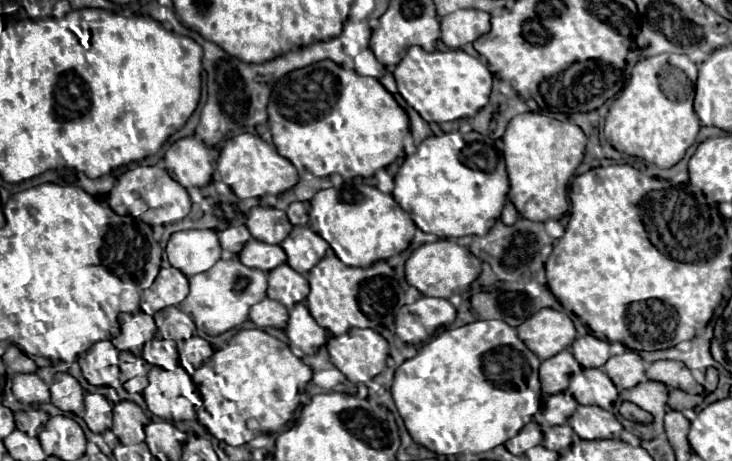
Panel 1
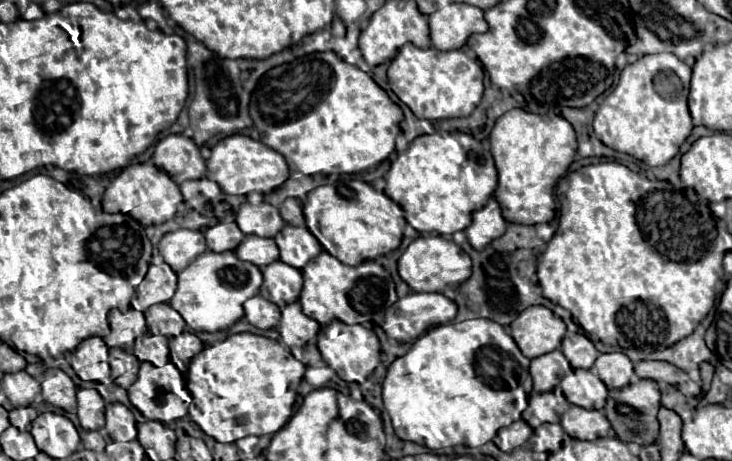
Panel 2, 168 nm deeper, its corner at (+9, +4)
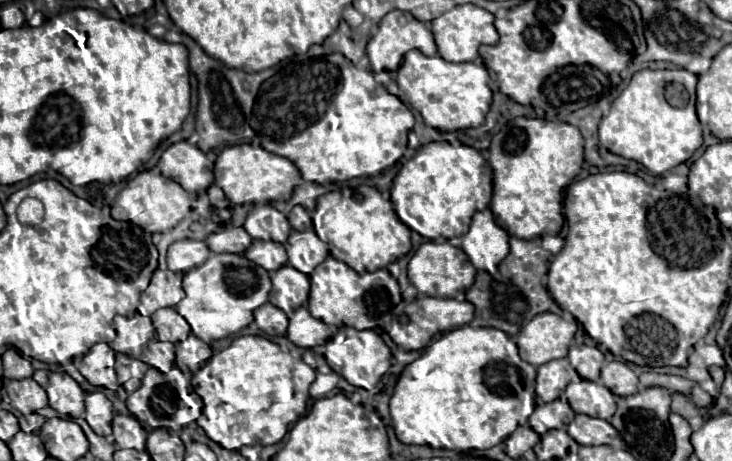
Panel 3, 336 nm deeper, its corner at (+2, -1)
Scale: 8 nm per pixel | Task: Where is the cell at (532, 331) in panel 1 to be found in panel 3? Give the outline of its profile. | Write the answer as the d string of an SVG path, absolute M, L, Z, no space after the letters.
M542 312L520 330L516 344L526 362L532 366L542 366L568 354L574 332L576 322L566 322L558 314Z

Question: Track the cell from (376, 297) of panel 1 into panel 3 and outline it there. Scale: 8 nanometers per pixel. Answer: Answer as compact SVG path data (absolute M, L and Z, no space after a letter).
M328 256L322 264L314 268L310 274L310 300L308 300L308 310L314 318L322 320L328 325L352 326L356 330L366 330L378 328L388 328L394 308L402 302L400 296L400 286L395 278L390 276L388 270L376 270L376 272L366 272L358 274L344 262Z

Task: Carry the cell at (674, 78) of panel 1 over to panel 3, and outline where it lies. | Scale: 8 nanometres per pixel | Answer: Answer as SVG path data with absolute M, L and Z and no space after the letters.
M640 70L632 76L632 82L626 86L626 90L612 102L612 108L608 116L600 122L600 144L628 160L636 160L644 164L652 174L662 174L682 162L686 162L696 148L702 146L702 128L696 120L696 82L698 76L684 70Z

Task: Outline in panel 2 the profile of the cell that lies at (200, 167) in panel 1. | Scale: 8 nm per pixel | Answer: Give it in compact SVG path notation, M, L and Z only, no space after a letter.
M167 135L155 145L153 161L175 183L201 179L205 175L205 159L193 139L185 135Z

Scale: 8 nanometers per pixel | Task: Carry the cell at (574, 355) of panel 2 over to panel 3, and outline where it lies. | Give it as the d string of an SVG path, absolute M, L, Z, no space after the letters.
M572 346L568 352L568 360L574 366L574 370L586 378L586 380L598 380L600 378L600 368L604 362L604 356L598 348L594 346Z

